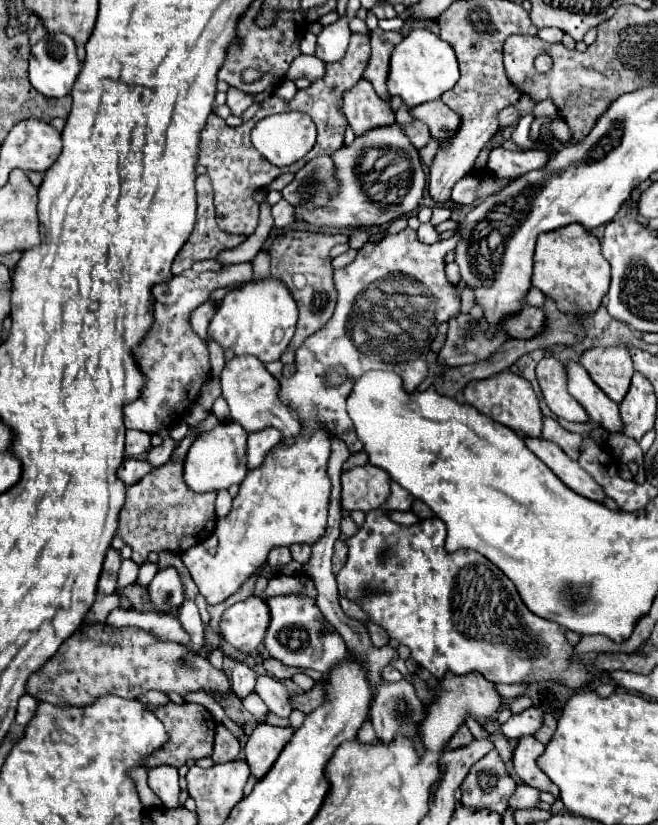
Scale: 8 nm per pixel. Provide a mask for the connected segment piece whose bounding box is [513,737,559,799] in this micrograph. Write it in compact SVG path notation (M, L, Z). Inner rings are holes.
M521 737L513 751L513 767L523 783L527 783L539 791L547 791L547 793L555 795L555 799L559 799L559 789L537 767L537 757L541 757L543 751L545 751L545 745L539 743L535 737Z

